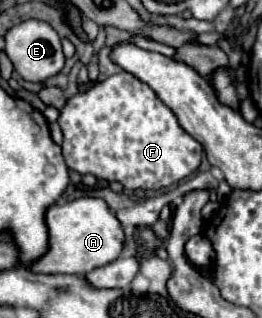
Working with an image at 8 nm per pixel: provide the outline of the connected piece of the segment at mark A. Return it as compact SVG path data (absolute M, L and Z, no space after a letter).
M82 197L68 203L56 203L46 213L46 225L50 233L50 249L32 265L32 271L36 273L86 275L92 269L116 261L126 245L124 229L104 199Z

